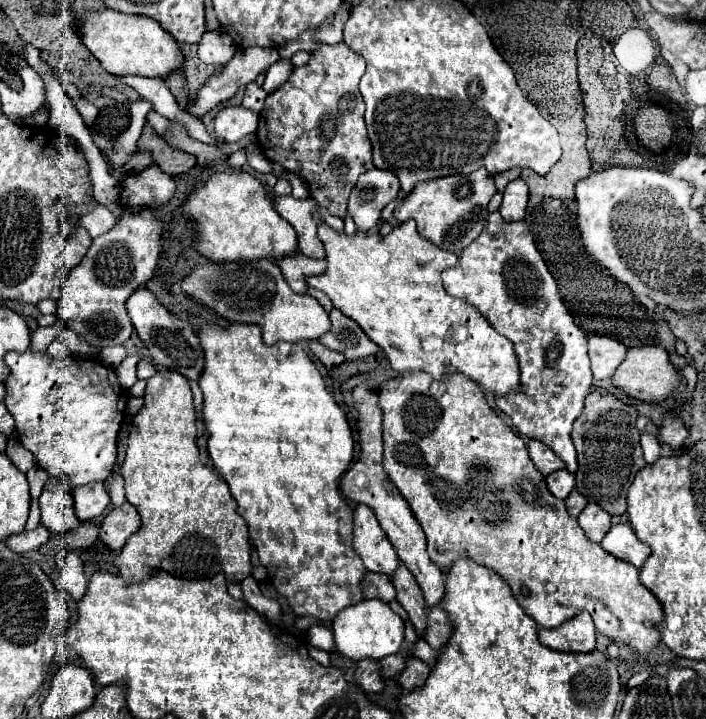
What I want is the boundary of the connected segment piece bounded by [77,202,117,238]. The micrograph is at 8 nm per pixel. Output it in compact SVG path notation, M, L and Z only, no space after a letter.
M95 202L95 208L85 212L85 214L81 214L77 218L77 222L79 222L81 228L85 228L89 232L91 238L97 238L97 236L105 234L107 230L111 230L115 226L117 218L111 212L107 212L107 208L103 204Z

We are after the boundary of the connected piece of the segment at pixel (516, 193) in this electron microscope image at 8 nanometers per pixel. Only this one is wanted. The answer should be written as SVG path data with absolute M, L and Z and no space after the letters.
M521 178L509 182L503 192L503 202L499 208L499 214L503 216L503 220L507 222L523 220L525 208L527 208L527 196L529 196L527 184Z

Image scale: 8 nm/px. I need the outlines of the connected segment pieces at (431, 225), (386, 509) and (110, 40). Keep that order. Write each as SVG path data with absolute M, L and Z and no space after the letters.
M479 168L467 176L453 174L443 176L435 180L419 182L413 192L409 192L395 208L393 216L397 222L405 222L407 218L413 218L417 222L417 232L423 234L427 240L437 244L441 250L455 252L457 256L467 248L485 228L487 222L487 204L491 196L497 192L493 176Z
M361 382L361 384L357 384L357 386L353 388L353 402L355 402L355 410L359 412L357 428L359 428L359 440L361 440L361 442L359 442L359 446L361 446L361 454L359 454L359 460L355 460L355 462L351 464L351 468L345 472L345 476L341 478L341 492L343 492L349 500L353 500L353 502L367 504L367 506L375 512L375 516L377 516L377 520L379 520L383 532L387 534L389 542L393 544L393 548L395 548L399 560L411 570L411 574L415 576L419 588L423 590L425 602L427 602L429 606L431 606L431 604L439 604L441 598L443 598L443 592L445 592L441 570L439 570L437 564L431 562L431 558L429 558L429 554L427 554L425 534L423 534L419 522L415 520L415 516L413 516L409 504L407 504L405 498L397 492L395 484L389 480L389 476L387 476L387 472L385 472L385 468L383 468L383 412L381 412L381 408L379 408L379 394L377 394L377 388L371 386L369 382Z
M97 10L85 14L81 20L81 40L87 44L91 54L103 64L103 68L117 76L145 76L165 80L169 74L185 68L185 56L179 44L159 22L145 16L121 14L117 10Z

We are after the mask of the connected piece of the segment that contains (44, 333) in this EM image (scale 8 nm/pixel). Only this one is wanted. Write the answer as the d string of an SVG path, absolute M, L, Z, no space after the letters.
M57 320L55 326L51 328L37 328L33 334L31 334L31 348L33 352L41 352L41 350L47 350L47 346L53 342L53 338L63 330L63 322Z

